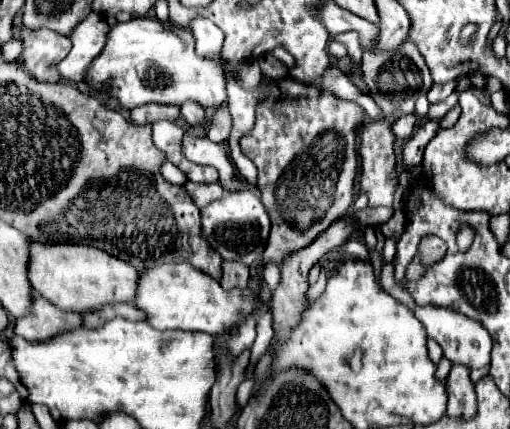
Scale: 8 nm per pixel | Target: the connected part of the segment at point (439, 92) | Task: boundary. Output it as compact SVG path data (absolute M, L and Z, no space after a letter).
M445 82L445 84L433 84L433 88L429 90L427 98L429 102L441 102L445 100L451 92L455 90L455 82Z

